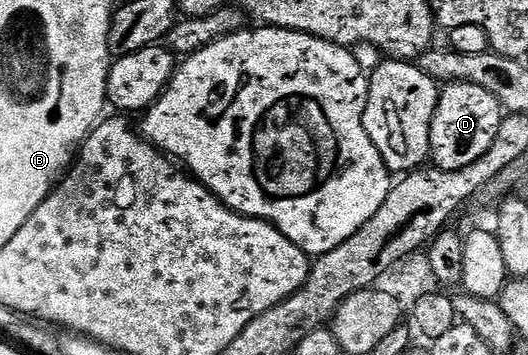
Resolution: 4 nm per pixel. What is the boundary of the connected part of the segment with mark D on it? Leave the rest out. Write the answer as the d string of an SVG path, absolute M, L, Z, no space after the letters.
M446 83L438 93L432 118L430 161L444 171L459 171L489 150L503 119L503 109L493 94L473 83Z

